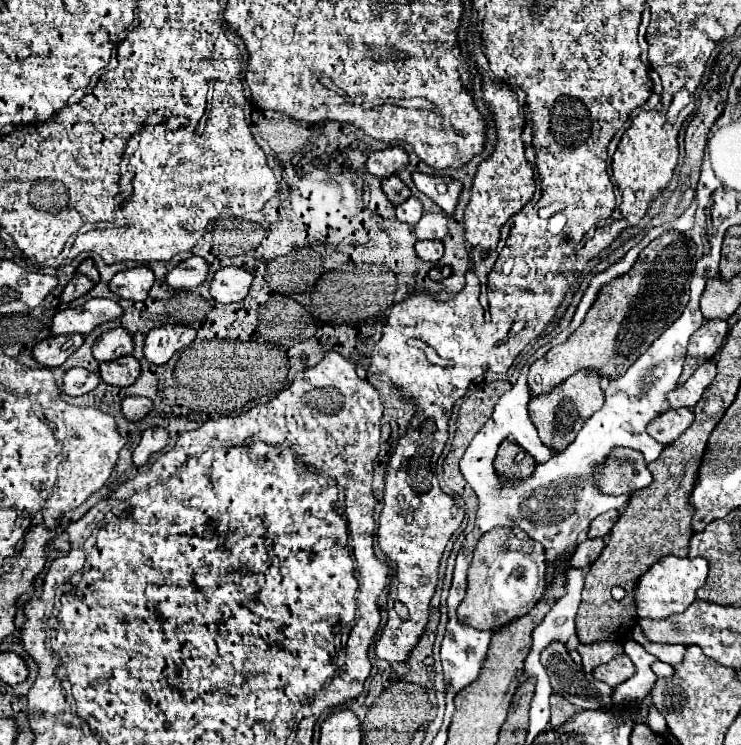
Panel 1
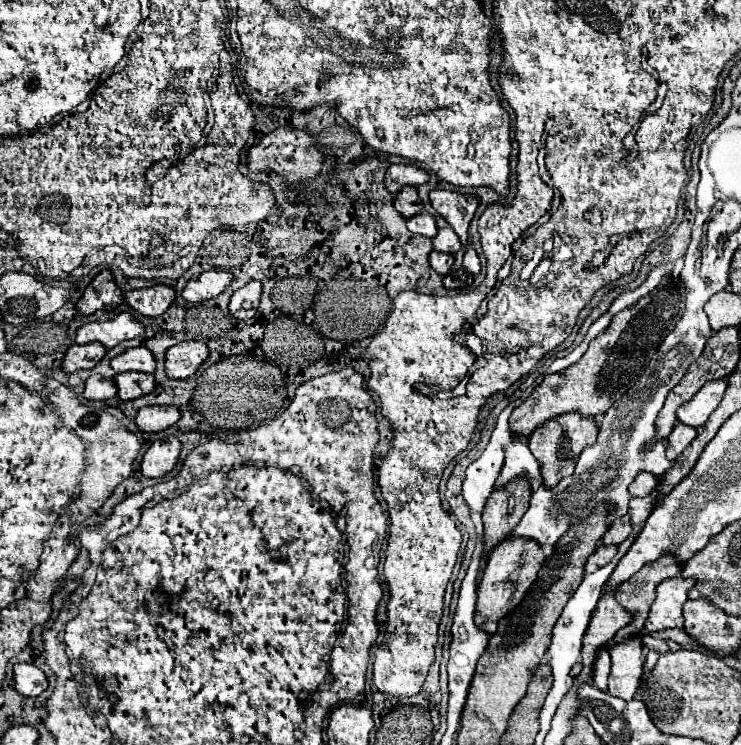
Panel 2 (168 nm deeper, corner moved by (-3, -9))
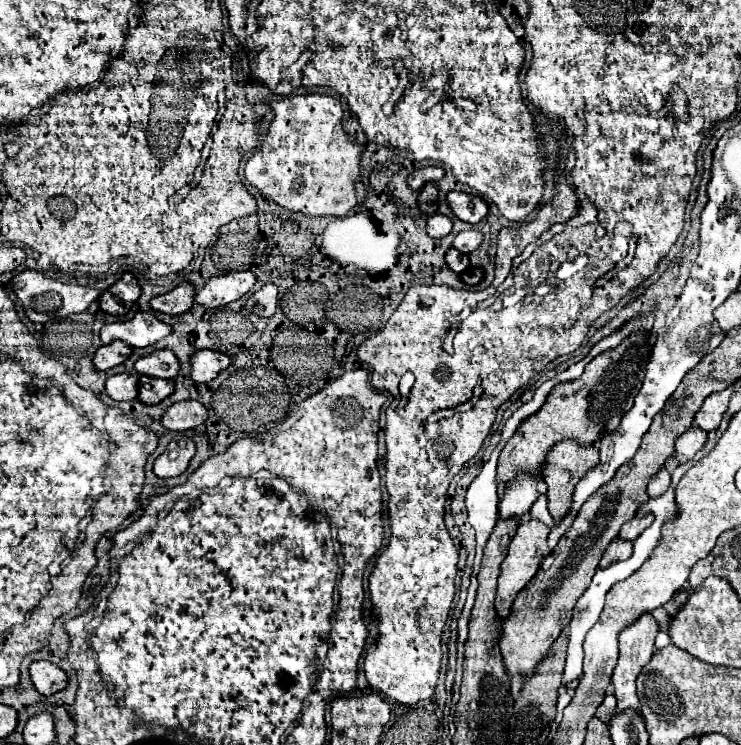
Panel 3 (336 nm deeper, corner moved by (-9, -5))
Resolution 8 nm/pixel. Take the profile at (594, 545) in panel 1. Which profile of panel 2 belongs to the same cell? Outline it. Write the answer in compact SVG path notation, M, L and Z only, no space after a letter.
M600 545L586 561L586 567L584 567L584 573L594 573L596 569L604 567L606 563L612 561L612 557L616 555L616 545Z

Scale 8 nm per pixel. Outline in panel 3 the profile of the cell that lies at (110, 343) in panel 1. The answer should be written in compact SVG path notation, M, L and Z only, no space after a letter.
M154 351L136 361L136 371L140 375L158 377L158 379L176 379L180 371L180 361L170 351Z

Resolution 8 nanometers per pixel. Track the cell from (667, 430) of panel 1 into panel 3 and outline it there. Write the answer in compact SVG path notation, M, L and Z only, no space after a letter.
M690 427L686 433L682 433L676 441L676 457L680 463L686 463L694 457L696 451L700 451L706 443L706 431L700 427Z

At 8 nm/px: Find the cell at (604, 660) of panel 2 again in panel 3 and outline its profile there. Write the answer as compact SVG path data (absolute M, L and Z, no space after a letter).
M613 694L606 695L595 716L607 724L615 713L616 703L617 701Z

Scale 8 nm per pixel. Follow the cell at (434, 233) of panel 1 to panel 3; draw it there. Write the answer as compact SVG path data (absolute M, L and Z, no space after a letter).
M468 229L454 237L454 247L462 253L472 253L474 249L480 247L482 241L484 241L484 235L478 229Z

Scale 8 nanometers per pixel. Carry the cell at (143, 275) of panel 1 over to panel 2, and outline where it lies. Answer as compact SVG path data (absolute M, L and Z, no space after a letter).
M152 285L146 289L132 289L124 293L124 303L128 303L134 311L146 317L162 315L174 299L174 289L168 285Z

